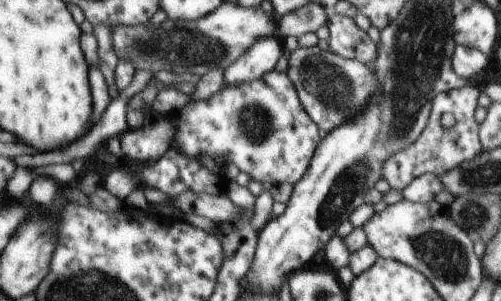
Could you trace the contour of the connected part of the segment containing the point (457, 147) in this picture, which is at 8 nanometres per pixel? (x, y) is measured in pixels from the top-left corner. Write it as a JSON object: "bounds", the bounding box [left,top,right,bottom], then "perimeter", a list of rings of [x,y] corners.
{"bounds":[382,84,484,191],"perimeter":[[[471,84],[458,89],[439,91],[439,94],[432,99],[430,119],[422,135],[410,147],[398,151],[382,165],[382,178],[392,189],[404,191],[414,179],[425,173],[434,173],[442,177],[450,169],[472,161],[484,150],[479,139],[479,124],[474,118],[480,94],[481,91]]]}

